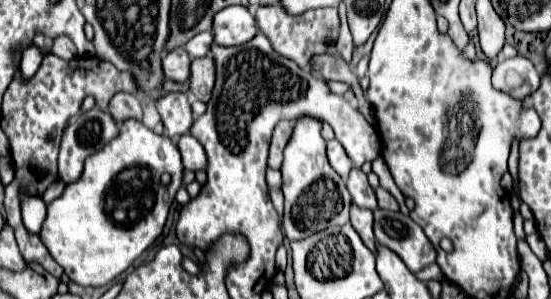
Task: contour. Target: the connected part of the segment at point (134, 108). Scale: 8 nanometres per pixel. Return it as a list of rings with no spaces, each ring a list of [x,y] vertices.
[[[119,92],[111,98],[109,102],[109,112],[111,116],[121,124],[123,120],[129,120],[129,118],[135,118],[135,120],[141,120],[141,102],[135,94],[129,94],[129,92]]]

